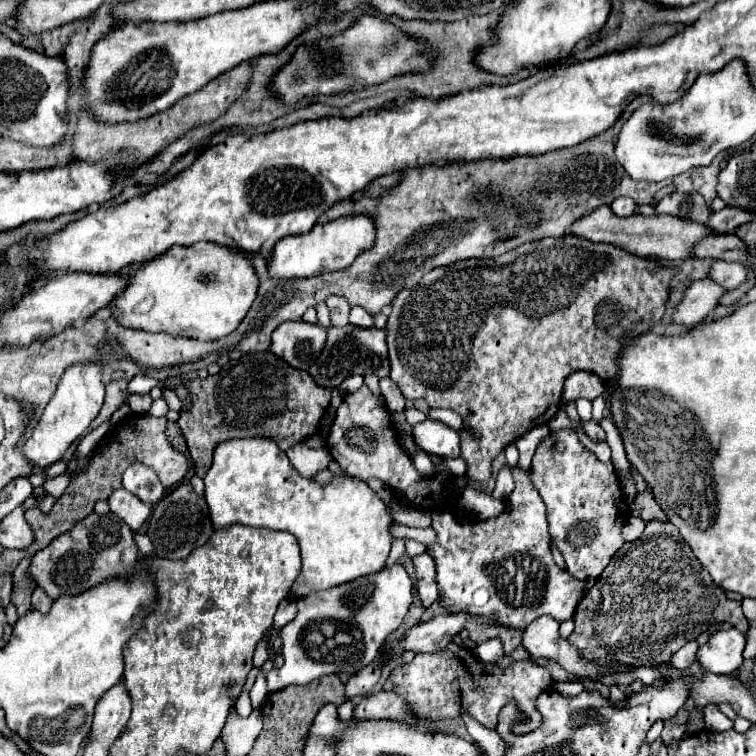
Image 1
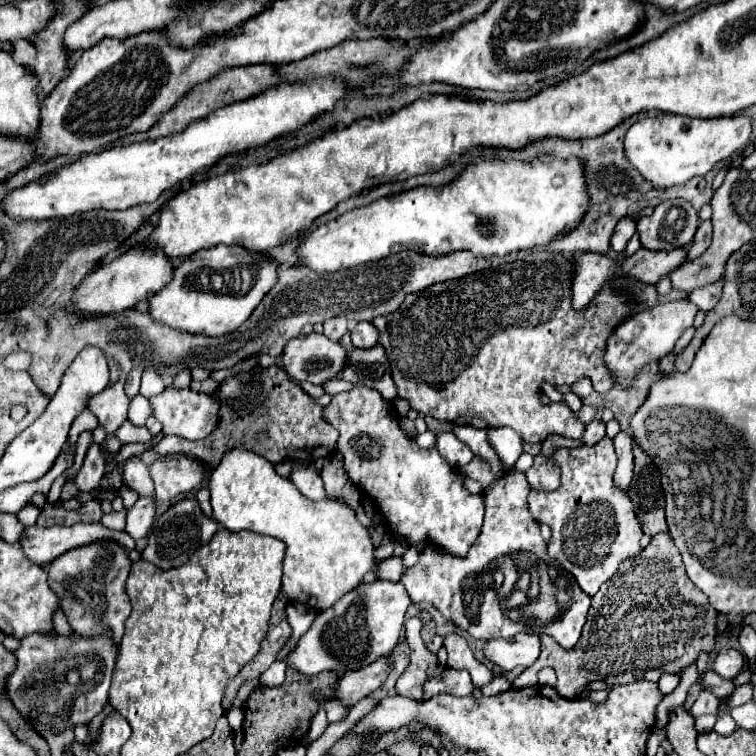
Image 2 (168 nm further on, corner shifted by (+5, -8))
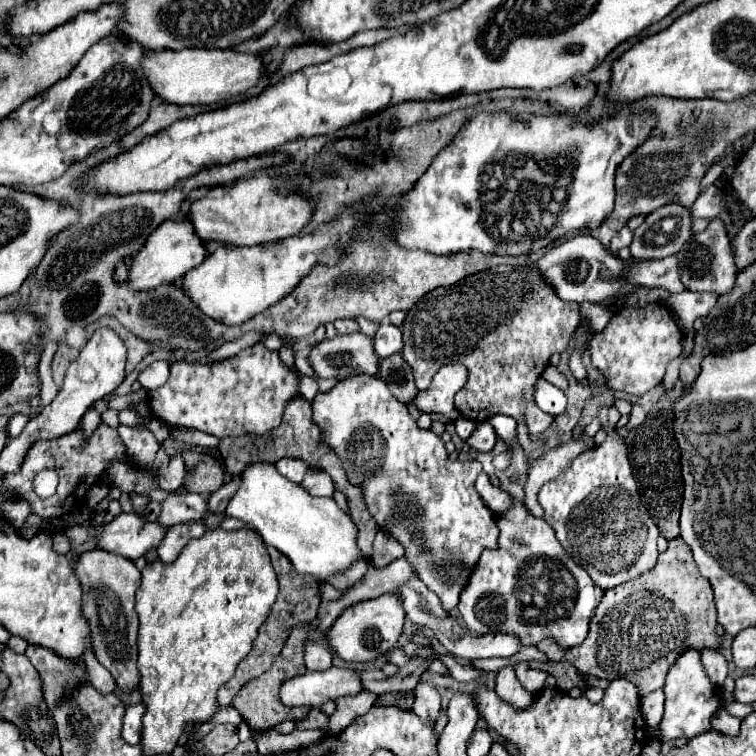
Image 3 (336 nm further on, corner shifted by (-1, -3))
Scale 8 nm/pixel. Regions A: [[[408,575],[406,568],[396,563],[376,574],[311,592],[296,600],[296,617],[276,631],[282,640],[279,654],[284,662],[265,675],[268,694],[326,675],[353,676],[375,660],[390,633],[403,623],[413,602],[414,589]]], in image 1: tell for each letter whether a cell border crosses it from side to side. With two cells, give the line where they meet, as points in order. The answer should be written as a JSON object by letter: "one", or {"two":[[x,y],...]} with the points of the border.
{"A":"one"}

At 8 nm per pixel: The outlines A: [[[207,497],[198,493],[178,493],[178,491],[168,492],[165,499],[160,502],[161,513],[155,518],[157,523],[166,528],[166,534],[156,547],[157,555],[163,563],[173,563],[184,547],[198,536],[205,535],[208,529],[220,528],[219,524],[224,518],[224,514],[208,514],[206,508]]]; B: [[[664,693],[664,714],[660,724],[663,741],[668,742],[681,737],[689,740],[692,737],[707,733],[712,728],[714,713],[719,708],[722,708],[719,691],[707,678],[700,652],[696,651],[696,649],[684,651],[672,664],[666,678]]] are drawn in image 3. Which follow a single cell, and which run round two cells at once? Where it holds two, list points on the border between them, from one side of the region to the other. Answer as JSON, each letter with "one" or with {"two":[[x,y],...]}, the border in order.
{"A":{"two":[[166,528],[178,523],[193,521],[196,518],[202,518],[208,528]]},"B":"one"}

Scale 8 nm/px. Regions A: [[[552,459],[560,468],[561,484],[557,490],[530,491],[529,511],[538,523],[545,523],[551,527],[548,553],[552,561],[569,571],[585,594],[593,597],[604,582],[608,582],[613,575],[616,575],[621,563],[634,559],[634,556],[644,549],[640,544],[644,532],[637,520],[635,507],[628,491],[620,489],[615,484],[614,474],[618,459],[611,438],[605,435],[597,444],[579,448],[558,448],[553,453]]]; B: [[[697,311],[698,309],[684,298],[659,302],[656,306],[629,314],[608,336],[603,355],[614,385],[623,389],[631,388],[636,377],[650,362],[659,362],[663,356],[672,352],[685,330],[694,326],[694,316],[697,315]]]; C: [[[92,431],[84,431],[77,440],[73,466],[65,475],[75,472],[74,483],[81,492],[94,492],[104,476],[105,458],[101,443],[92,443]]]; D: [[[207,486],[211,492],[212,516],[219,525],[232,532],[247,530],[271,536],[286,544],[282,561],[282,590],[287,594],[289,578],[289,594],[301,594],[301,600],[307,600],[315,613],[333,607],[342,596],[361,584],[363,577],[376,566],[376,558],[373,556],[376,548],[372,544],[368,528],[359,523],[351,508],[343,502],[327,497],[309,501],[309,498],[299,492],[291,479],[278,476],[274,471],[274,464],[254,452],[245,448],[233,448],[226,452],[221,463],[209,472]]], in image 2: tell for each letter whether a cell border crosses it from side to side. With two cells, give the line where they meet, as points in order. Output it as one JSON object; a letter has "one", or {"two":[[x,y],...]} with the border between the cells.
{"A":"one","B":"one","C":{"two":[[92,443],[87,448],[77,473]]},"D":"one"}

